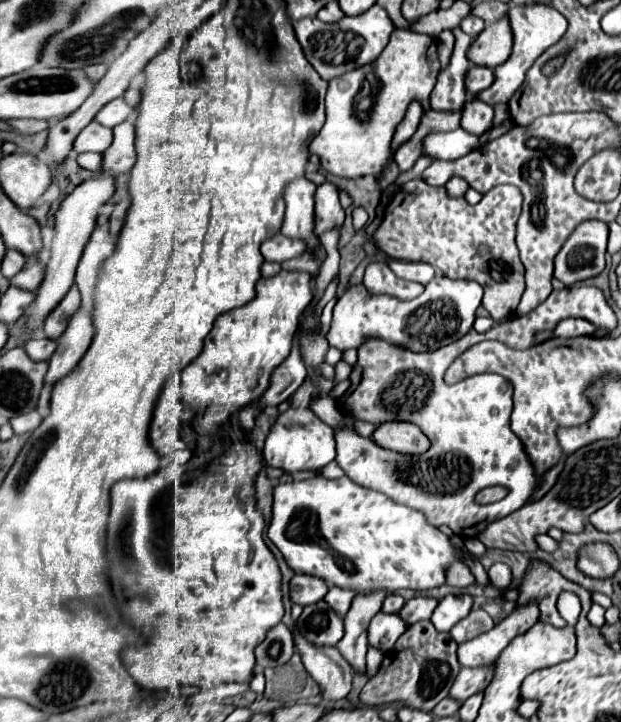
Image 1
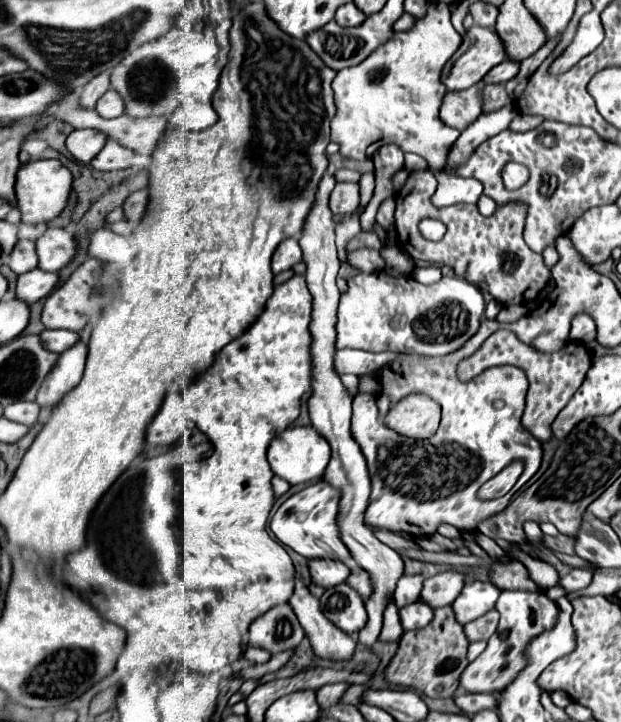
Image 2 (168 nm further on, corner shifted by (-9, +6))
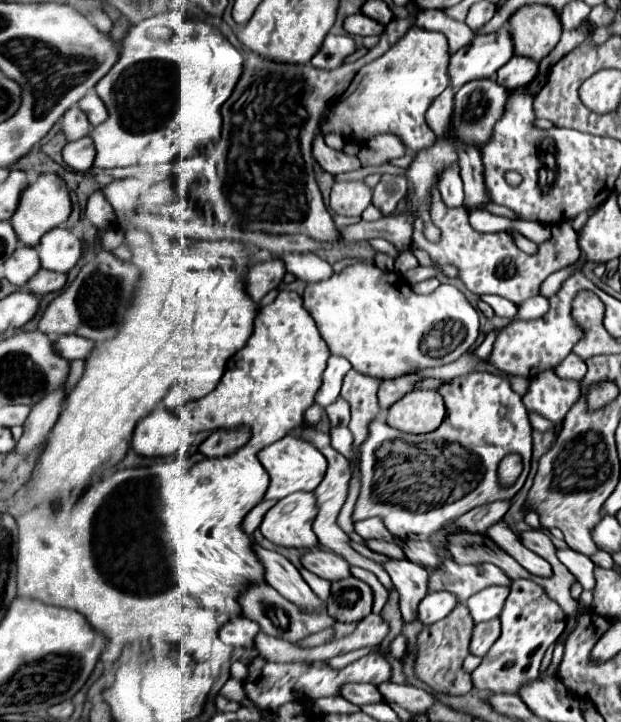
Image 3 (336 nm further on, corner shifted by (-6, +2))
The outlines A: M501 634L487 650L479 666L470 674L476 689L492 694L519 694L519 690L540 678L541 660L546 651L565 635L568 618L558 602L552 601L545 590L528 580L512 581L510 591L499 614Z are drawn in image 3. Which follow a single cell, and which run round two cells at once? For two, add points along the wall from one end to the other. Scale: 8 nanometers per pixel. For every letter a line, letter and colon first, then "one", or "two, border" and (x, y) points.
A: one

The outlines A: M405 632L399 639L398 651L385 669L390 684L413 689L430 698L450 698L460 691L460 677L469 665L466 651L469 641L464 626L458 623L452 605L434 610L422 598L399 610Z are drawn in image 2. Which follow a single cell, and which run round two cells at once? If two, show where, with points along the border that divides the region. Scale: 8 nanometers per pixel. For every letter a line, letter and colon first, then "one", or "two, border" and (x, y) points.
A: two, border (435, 610), (432, 618), (424, 626), (405, 631)

